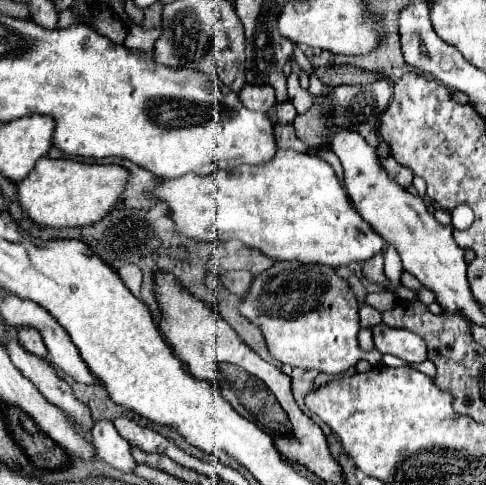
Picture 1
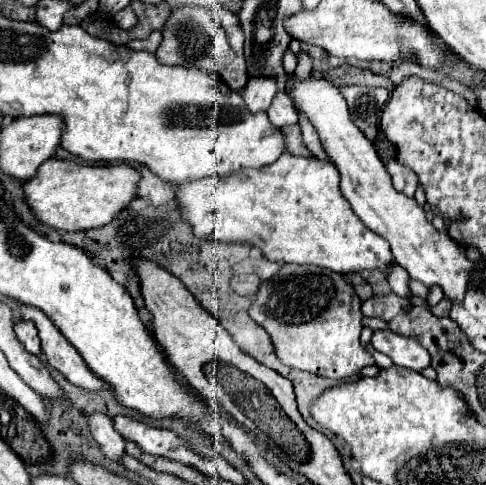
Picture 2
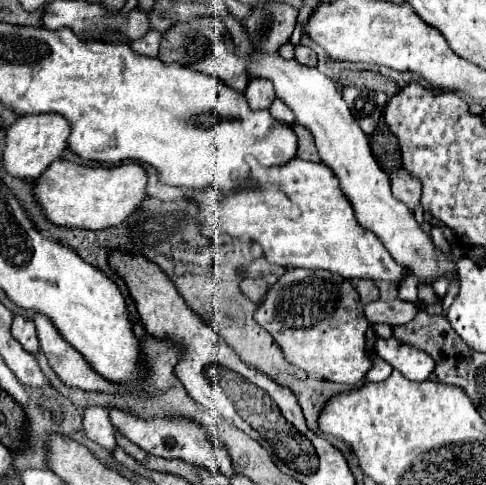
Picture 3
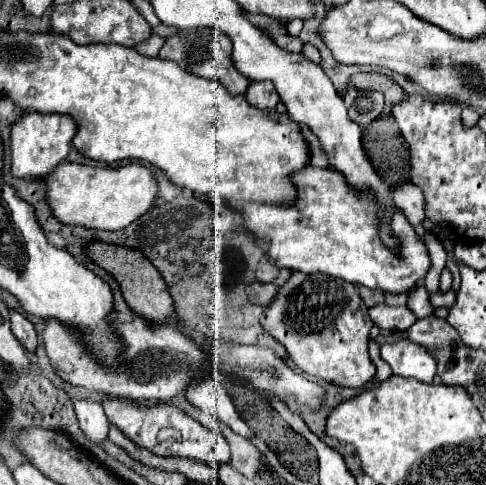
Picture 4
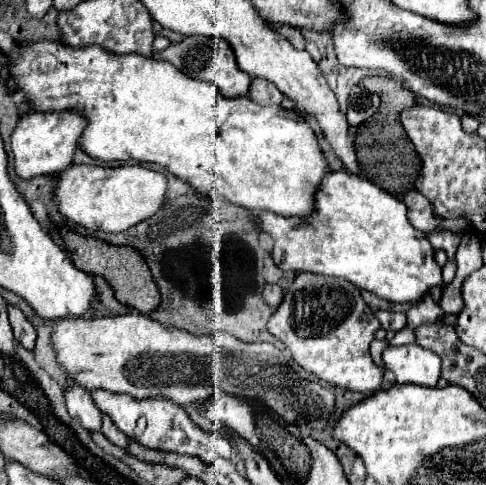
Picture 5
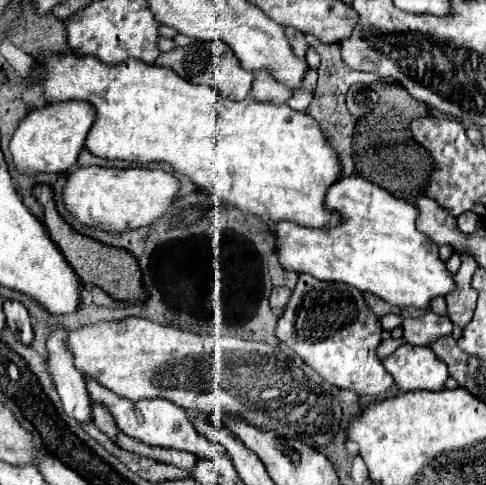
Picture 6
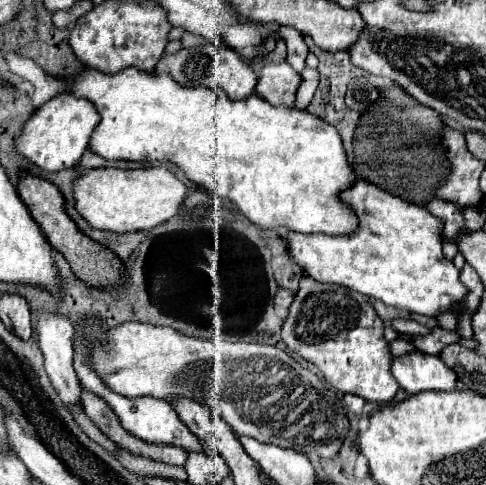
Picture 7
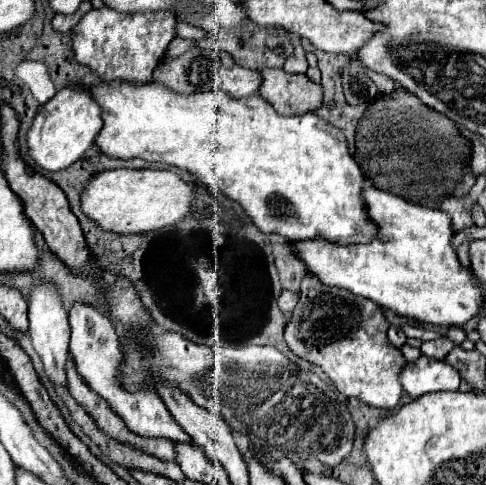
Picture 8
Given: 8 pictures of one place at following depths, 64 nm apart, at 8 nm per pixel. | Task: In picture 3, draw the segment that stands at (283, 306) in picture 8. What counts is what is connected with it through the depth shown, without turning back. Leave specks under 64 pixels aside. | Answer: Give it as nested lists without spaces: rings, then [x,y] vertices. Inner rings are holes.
[[[244,278],[244,282],[240,284],[240,290],[254,302],[260,304],[260,300],[264,300],[264,296],[268,294],[268,284],[264,280],[252,280],[252,278]]]

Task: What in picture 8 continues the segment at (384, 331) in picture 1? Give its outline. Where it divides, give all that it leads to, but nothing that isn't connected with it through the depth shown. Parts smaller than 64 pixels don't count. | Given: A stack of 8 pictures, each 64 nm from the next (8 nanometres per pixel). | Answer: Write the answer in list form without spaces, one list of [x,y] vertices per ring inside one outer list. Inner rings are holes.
[[[420,356],[416,362],[408,362],[400,374],[400,382],[412,398],[430,392],[458,390],[460,380],[462,380],[460,372],[456,372],[450,364],[440,360],[430,360],[426,356]]]

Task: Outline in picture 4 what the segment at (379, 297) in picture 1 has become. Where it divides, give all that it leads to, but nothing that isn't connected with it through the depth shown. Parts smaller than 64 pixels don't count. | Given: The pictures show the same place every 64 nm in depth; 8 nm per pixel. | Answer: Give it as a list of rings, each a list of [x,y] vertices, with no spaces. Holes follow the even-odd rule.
[[[388,304],[370,308],[370,318],[376,322],[376,326],[392,332],[406,330],[416,322],[414,314],[406,306],[388,306]]]

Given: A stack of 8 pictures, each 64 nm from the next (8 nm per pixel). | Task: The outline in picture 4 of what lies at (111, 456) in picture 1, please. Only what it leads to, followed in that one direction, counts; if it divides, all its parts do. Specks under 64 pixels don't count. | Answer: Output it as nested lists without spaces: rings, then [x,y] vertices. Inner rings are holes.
[[[76,398],[74,402],[74,414],[78,418],[80,428],[92,442],[102,442],[106,440],[108,434],[108,418],[98,402],[86,400],[86,398]]]

